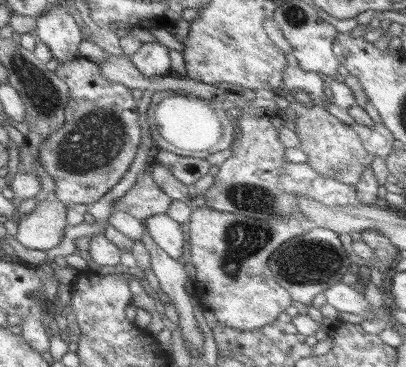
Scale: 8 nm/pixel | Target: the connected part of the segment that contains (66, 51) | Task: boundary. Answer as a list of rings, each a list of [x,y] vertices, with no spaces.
[[[54,5],[37,16],[36,40],[44,42],[52,56],[61,63],[77,59],[83,34],[71,12],[64,5]]]

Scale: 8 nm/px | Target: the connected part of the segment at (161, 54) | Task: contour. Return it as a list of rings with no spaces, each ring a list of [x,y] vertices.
[[[158,41],[141,43],[141,47],[129,58],[144,76],[159,77],[171,73],[168,50]]]

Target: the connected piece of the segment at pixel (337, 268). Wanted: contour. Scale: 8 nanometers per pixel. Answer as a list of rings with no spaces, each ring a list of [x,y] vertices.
[[[314,227],[300,236],[295,236],[292,241],[282,244],[270,256],[268,268],[278,284],[290,293],[292,300],[310,305],[317,294],[340,282],[342,276],[350,271],[352,262],[346,254],[336,231]]]

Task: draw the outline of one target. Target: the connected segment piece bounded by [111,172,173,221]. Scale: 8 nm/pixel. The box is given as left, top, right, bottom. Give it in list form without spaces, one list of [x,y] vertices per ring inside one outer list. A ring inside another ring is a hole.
[[[145,172],[138,175],[132,189],[114,203],[111,214],[116,211],[127,212],[142,221],[150,216],[165,214],[172,200],[154,184],[149,172]]]

